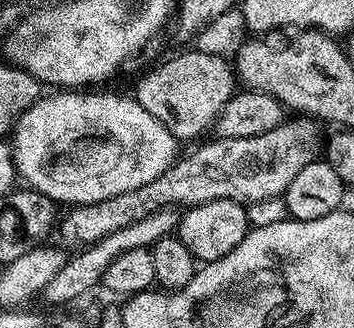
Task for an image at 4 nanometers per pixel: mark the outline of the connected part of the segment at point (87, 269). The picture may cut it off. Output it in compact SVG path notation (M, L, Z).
M168 205L165 209L159 209L157 213L146 215L146 219L138 219L130 223L130 227L122 227L122 231L114 231L106 235L101 241L93 241L80 254L69 256L68 262L50 279L50 283L42 292L43 299L52 305L64 305L67 301L76 301L83 293L91 291L95 285L101 284L106 267L128 250L149 248L155 241L163 237L175 234L179 226L179 210L175 205Z

